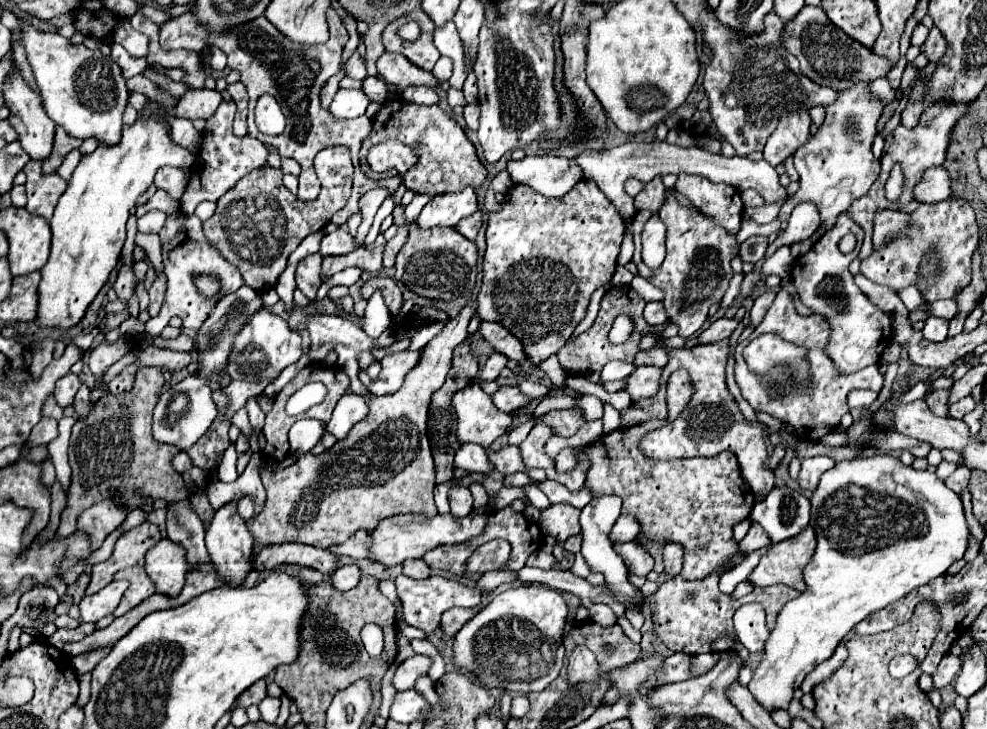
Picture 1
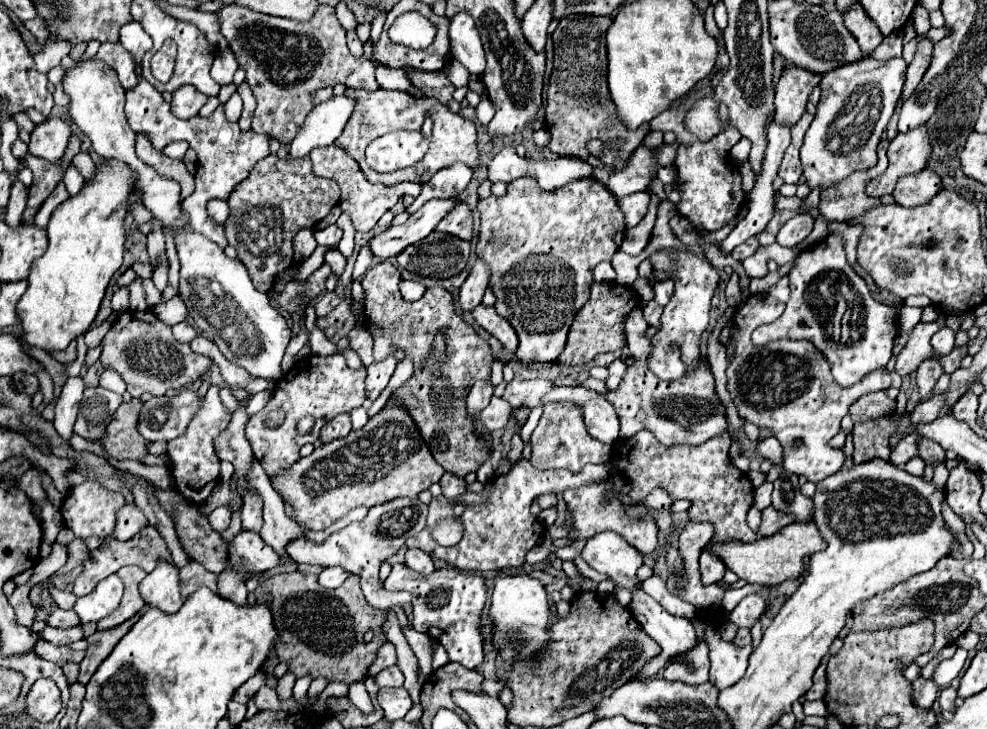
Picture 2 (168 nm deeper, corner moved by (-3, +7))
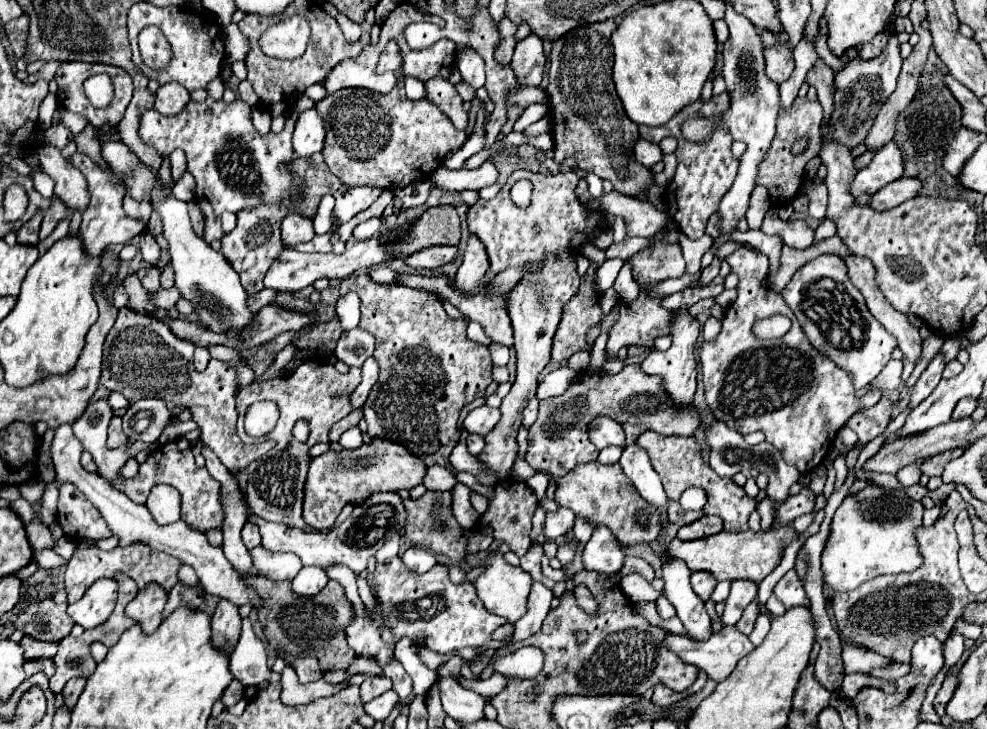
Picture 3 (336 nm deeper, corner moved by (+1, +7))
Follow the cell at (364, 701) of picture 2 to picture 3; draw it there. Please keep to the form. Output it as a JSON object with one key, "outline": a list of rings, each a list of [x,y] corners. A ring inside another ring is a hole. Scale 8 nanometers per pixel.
{"outline":[[[285,668],[281,672],[281,702],[291,706],[291,704],[307,704],[317,698],[331,696],[339,691],[339,687],[349,686],[349,682],[341,682],[331,685],[320,679],[316,682],[301,684],[297,680],[297,674],[293,668]]]}

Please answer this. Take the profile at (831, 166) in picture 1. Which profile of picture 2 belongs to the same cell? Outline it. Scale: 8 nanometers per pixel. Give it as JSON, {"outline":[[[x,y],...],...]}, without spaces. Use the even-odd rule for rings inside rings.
{"outline":[[[903,58],[895,60],[861,60],[859,64],[849,64],[843,68],[837,68],[835,72],[823,74],[819,88],[821,88],[821,100],[817,104],[817,114],[805,134],[805,144],[801,148],[801,164],[803,164],[803,176],[809,184],[809,188],[837,188],[841,180],[849,178],[853,172],[865,172],[877,164],[877,144],[881,140],[881,134],[895,110],[895,104],[901,96],[901,88],[905,82],[907,62]]]}

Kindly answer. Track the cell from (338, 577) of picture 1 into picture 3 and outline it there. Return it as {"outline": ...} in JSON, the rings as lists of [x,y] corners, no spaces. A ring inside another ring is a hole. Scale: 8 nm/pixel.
{"outline":[[[303,566],[291,582],[291,590],[299,596],[315,596],[327,584],[327,576],[319,566]]]}

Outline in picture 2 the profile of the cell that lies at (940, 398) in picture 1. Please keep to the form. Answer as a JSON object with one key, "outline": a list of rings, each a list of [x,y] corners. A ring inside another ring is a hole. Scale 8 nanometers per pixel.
{"outline":[[[925,360],[919,370],[917,370],[917,386],[919,386],[919,396],[921,400],[929,400],[933,394],[933,388],[943,374],[943,368],[937,360]]]}

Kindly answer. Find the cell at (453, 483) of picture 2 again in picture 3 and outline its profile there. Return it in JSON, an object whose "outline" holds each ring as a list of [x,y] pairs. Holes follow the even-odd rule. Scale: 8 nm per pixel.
{"outline":[[[429,466],[427,468],[427,474],[423,478],[423,486],[427,490],[437,490],[437,492],[453,490],[455,484],[457,484],[455,474],[449,472],[445,466]]]}

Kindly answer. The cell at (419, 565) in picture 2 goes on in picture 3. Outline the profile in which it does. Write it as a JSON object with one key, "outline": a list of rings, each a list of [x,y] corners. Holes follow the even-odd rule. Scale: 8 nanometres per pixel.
{"outline":[[[417,546],[407,548],[401,558],[403,558],[403,562],[405,562],[407,568],[411,568],[411,570],[415,570],[415,572],[419,572],[419,574],[431,570],[431,568],[439,562],[433,552],[423,550],[423,548],[417,548]]]}

